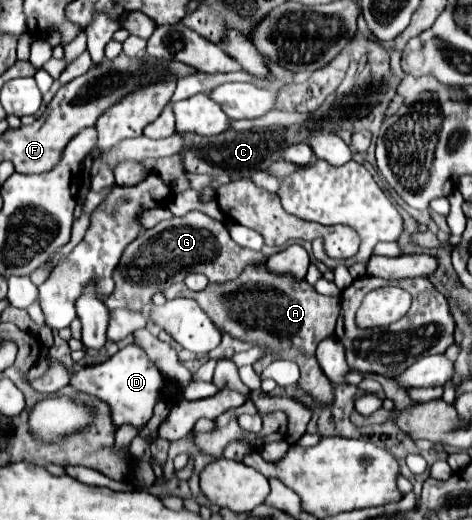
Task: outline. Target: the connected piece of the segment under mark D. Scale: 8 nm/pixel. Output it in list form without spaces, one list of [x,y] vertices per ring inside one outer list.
[[[127,346],[119,350],[115,356],[111,356],[107,362],[101,362],[97,366],[87,366],[75,372],[71,376],[71,386],[105,400],[111,406],[111,418],[115,426],[129,422],[141,428],[151,418],[153,406],[159,396],[167,394],[167,400],[175,402],[175,384],[169,380],[167,382],[163,380],[157,366],[149,360],[145,350],[139,346]]]

